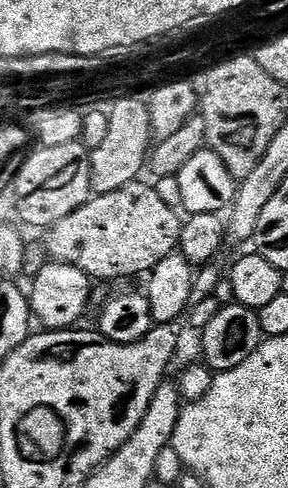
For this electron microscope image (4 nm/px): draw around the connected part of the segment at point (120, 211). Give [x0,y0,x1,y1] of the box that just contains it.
[44,181,183,281]

